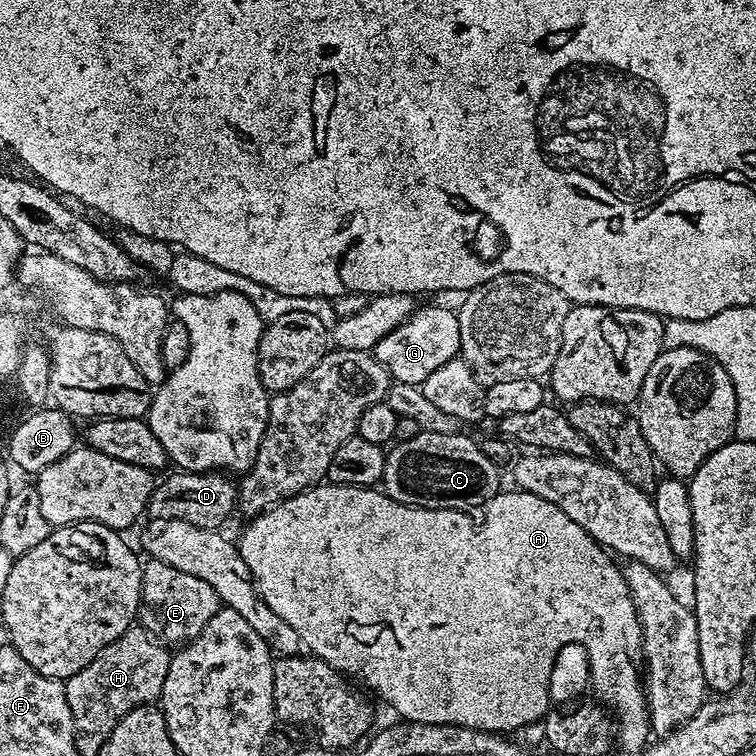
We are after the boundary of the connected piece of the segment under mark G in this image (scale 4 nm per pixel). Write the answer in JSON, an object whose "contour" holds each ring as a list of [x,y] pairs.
{"contour":[[[420,306],[412,313],[409,320],[402,322],[402,326],[398,326],[376,343],[374,355],[395,383],[419,386],[424,383],[426,378],[430,378],[430,374],[434,374],[434,370],[438,370],[438,366],[446,366],[446,362],[457,359],[461,348],[459,315],[453,309],[451,312],[448,308],[424,308],[424,306]]]}

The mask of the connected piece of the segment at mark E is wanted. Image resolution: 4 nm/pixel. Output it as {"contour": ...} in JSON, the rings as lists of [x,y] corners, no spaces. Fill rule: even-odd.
{"contour":[[[149,559],[143,565],[144,577],[140,583],[140,610],[138,620],[149,632],[155,634],[160,643],[165,646],[183,646],[189,644],[198,634],[202,634],[202,626],[214,618],[214,614],[220,609],[220,596],[210,586],[210,582],[202,582],[202,578],[194,578],[194,574],[183,573],[166,562]]]}

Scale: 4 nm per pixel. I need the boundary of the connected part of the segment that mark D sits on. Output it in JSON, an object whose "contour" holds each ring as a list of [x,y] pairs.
{"contour":[[[173,471],[169,480],[164,480],[152,489],[152,496],[148,499],[147,515],[152,520],[163,522],[168,520],[185,520],[198,528],[223,529],[223,524],[231,518],[232,512],[238,508],[238,484],[231,475],[223,471],[214,472],[186,472]]]}

